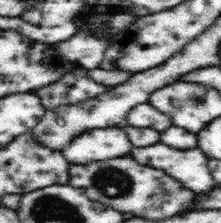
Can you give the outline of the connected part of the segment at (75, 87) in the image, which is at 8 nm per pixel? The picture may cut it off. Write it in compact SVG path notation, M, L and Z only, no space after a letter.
M75 65L56 83L32 92L35 92L40 98L41 104L46 110L52 110L60 105L76 105L76 103L82 103L88 99L96 99L98 95L104 95L110 91L108 85L92 81L84 69Z

